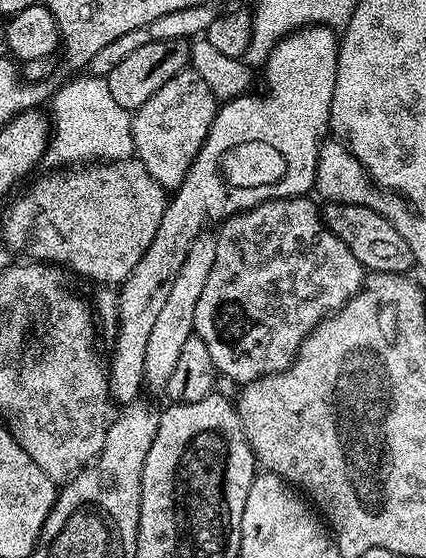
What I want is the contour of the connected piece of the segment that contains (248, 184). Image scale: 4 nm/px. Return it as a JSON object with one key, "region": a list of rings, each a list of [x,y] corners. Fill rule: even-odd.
{"region":[[[307,25],[295,33],[289,33],[273,46],[269,60],[263,66],[265,81],[270,93],[262,97],[242,95],[226,101],[213,116],[207,139],[199,155],[191,163],[185,181],[168,198],[163,211],[163,223],[151,239],[151,247],[135,263],[135,271],[122,281],[117,293],[117,342],[113,345],[113,361],[108,362],[109,400],[114,406],[132,405],[145,385],[145,360],[147,359],[147,338],[159,319],[159,311],[167,300],[179,266],[187,259],[191,243],[206,232],[208,221],[220,223],[248,209],[254,209],[264,201],[274,201],[284,197],[303,197],[316,186],[319,151],[327,137],[331,99],[335,95],[335,75],[337,74],[337,46],[339,37],[327,25]]]}

